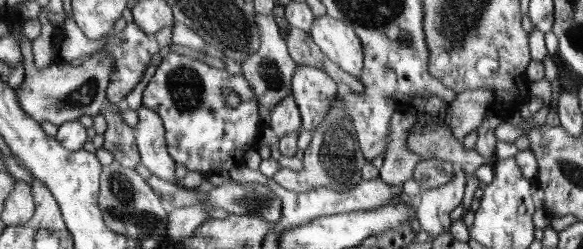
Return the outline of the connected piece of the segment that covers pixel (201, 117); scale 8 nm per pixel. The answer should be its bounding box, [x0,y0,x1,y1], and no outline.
[142,52,258,171]

